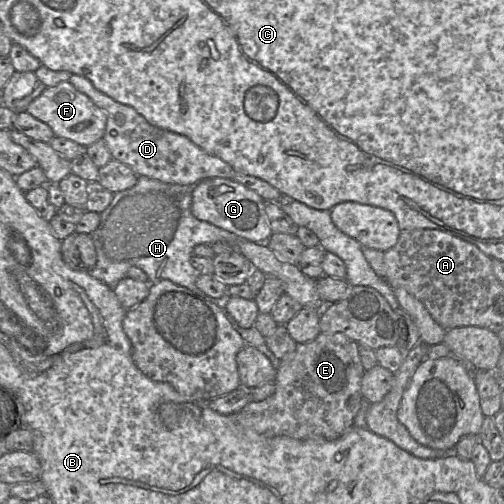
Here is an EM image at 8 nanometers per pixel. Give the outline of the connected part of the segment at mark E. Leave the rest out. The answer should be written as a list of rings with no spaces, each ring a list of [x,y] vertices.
[[[320,332],[310,342],[297,343],[295,352],[280,361],[273,381],[275,391],[271,396],[248,403],[232,416],[241,427],[267,437],[287,436],[299,440],[320,438],[332,441],[353,426],[362,405],[361,383],[364,372],[355,341],[341,333]]]

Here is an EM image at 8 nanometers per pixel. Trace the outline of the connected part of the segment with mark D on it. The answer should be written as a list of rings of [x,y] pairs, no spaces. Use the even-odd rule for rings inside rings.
[[[71,74],[68,81],[106,113],[107,121],[102,139],[112,158],[130,167],[138,177],[192,187],[206,178],[232,179],[234,170],[230,165],[205,152],[186,136],[150,124],[134,108],[117,102],[97,90],[83,76]]]

